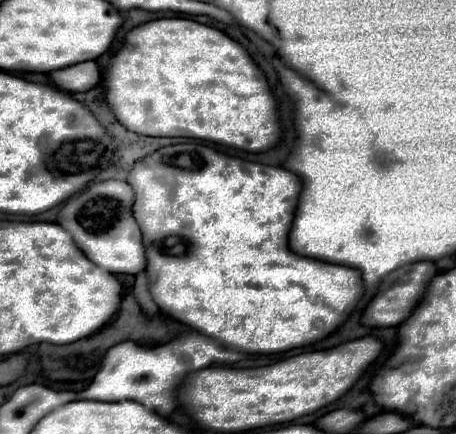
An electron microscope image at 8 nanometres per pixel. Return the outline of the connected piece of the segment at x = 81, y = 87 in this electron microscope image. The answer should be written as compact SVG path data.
M80 62L48 74L50 82L64 92L86 92L100 82L100 66L96 62Z

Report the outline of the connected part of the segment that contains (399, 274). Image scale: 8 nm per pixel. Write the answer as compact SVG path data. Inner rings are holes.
M432 262L408 264L408 266L402 266L394 272L390 272L388 276L384 276L380 286L378 286L376 296L368 302L368 306L362 314L362 326L370 326L370 328L398 326L404 318L408 318L408 314L412 312L416 302L420 302L420 298L422 298L428 282L432 280L432 276L436 276L436 266Z

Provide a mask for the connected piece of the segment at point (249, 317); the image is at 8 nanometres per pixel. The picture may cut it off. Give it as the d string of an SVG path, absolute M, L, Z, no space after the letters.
M176 144L176 146L164 146L164 148L144 156L144 158L140 158L132 166L132 172L128 174L128 184L134 190L134 202L136 202L134 216L136 216L138 224L146 230L146 238L148 238L148 242L144 246L148 252L146 274L148 274L148 292L150 292L152 300L170 318L178 320L180 324L190 326L192 330L198 330L200 334L204 334L212 340L218 340L228 350L236 350L236 352L244 352L244 354L278 354L278 352L286 352L292 348L314 344L316 340L322 340L332 330L336 330L362 296L362 278L360 278L360 272L356 268L328 264L322 260L304 258L304 256L290 252L288 230L292 226L294 208L298 202L298 194L302 190L302 184L300 184L300 178L296 174L292 174L284 168L264 166L264 164L242 160L242 158L226 156L226 154L222 154L210 146L204 146L204 144Z

